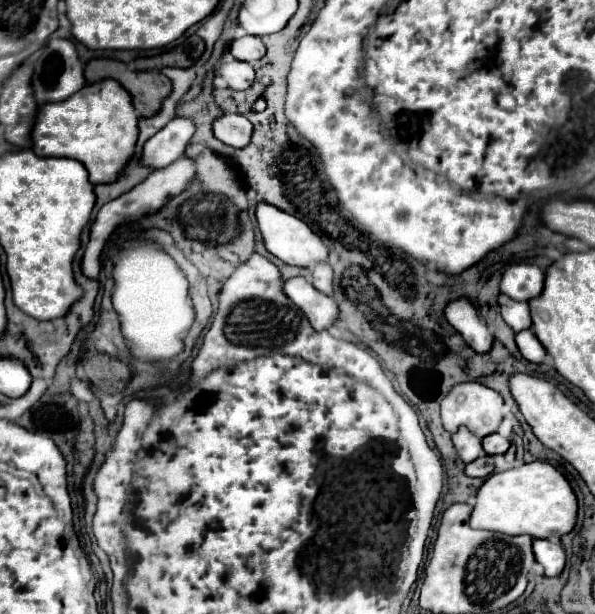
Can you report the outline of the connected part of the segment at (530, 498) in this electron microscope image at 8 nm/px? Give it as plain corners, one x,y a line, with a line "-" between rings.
529,462
521,468
493,474
477,492
477,502
471,512
471,526
503,534
529,534
545,538
569,534
577,524
577,496
567,478
549,462

